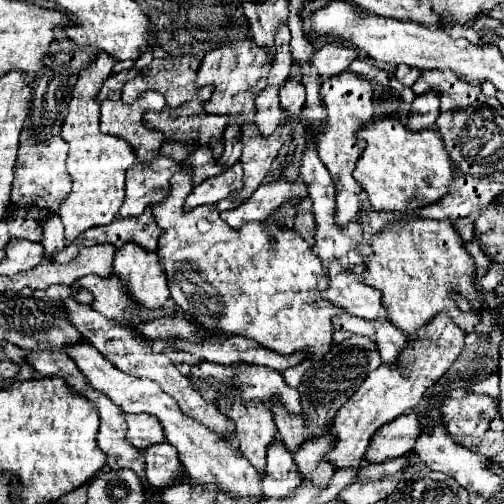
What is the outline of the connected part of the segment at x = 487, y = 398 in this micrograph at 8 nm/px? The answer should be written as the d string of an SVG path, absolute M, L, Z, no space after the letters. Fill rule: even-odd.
M469 391L461 399L445 397L441 411L451 435L481 437L489 429L489 423L497 417L497 401L491 395Z

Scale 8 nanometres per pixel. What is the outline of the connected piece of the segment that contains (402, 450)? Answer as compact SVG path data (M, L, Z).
M409 411L377 431L377 437L373 437L369 453L365 453L365 459L369 463L373 461L381 463L385 459L403 457L413 449L419 435L421 435L421 419L417 411Z

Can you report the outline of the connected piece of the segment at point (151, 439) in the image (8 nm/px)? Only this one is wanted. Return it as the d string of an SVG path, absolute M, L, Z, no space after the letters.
M147 413L125 415L125 423L127 423L127 441L137 449L145 449L149 445L165 441L159 421L155 417L149 417Z

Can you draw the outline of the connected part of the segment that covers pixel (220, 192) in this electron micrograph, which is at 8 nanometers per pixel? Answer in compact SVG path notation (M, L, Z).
M237 163L235 167L223 171L221 175L215 175L215 177L209 177L205 183L197 185L189 197L185 199L185 211L197 207L197 205L213 205L225 197L229 197L229 193L233 189L239 189L241 187L241 175L243 175L243 169L241 165Z

